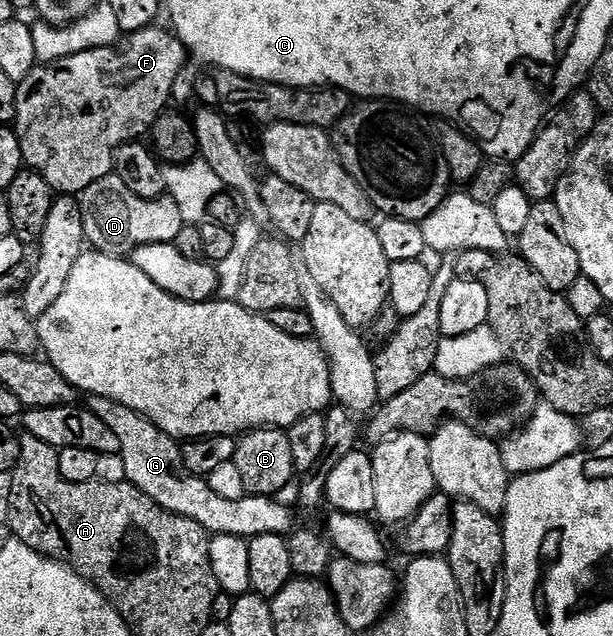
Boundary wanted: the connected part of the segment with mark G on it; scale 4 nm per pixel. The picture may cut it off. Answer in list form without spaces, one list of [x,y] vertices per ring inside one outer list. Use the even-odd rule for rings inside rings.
[[[90,395],[87,410],[95,413],[95,417],[104,421],[115,433],[115,437],[119,437],[119,454],[123,457],[123,465],[127,465],[128,482],[163,509],[203,525],[203,529],[213,535],[234,535],[251,540],[263,533],[288,536],[294,530],[294,508],[277,503],[276,498],[245,495],[239,501],[226,501],[224,497],[211,493],[209,482],[202,476],[189,474],[181,466],[181,443],[135,409],[127,409],[127,405],[119,405],[107,397]]]

